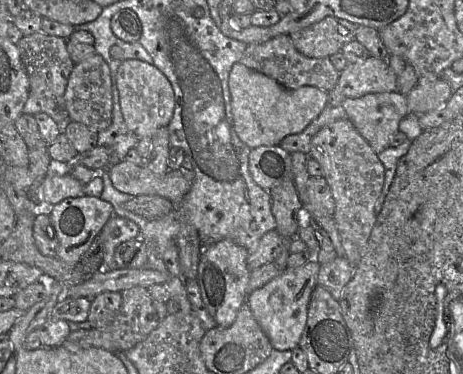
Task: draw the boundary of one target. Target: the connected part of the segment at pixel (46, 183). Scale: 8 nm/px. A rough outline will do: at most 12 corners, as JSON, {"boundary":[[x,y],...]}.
{"boundary":[[70,173],[48,175],[43,202],[82,197],[84,185]]}

